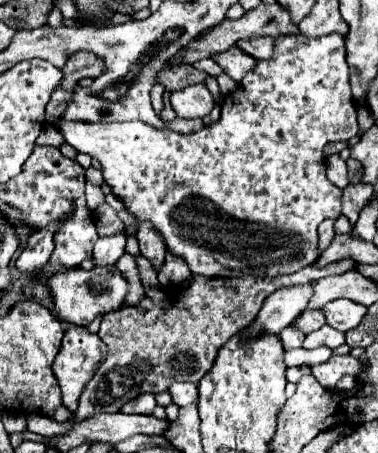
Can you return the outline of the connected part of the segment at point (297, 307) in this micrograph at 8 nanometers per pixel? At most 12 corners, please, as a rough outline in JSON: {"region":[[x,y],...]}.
{"region":[[313,284],[267,296],[251,332],[281,332],[309,304]]}

